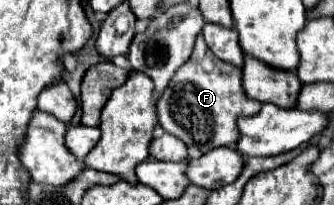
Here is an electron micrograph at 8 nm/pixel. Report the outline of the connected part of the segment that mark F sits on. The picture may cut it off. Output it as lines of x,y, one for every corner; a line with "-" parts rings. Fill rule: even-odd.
199,34
191,58
175,72
169,88
159,98
157,116
165,132
175,134
187,146
209,152
217,146
233,146
237,142
237,116
257,114
259,108
261,102
249,98
241,88
241,70
219,60

